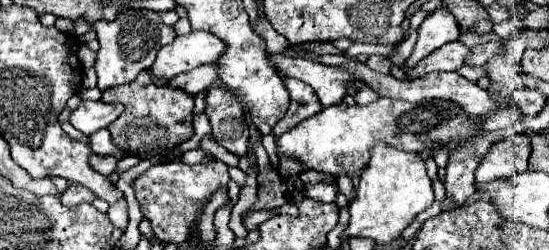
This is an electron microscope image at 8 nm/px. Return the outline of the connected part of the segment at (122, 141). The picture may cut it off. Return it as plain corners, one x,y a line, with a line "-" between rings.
143,70
135,82
125,86
115,86
103,92
105,102
121,102
125,106
123,114
109,126
111,140
127,156
137,156
141,160
167,158
173,150
193,136
193,96
171,86
153,84
151,72

